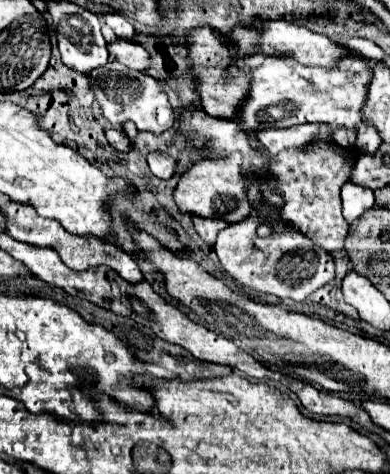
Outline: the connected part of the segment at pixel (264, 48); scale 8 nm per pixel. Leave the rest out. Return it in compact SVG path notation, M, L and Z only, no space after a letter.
M265 21L261 31L237 27L235 29L235 39L237 39L237 43L231 45L231 49L237 55L255 55L255 53L263 53L263 55L293 55L295 59L301 59L301 63L305 63L305 65L321 63L323 67L329 67L329 63L333 63L333 59L337 55L341 55L341 45L333 43L329 37L317 35L317 33L305 29L305 27L287 23L287 21Z

